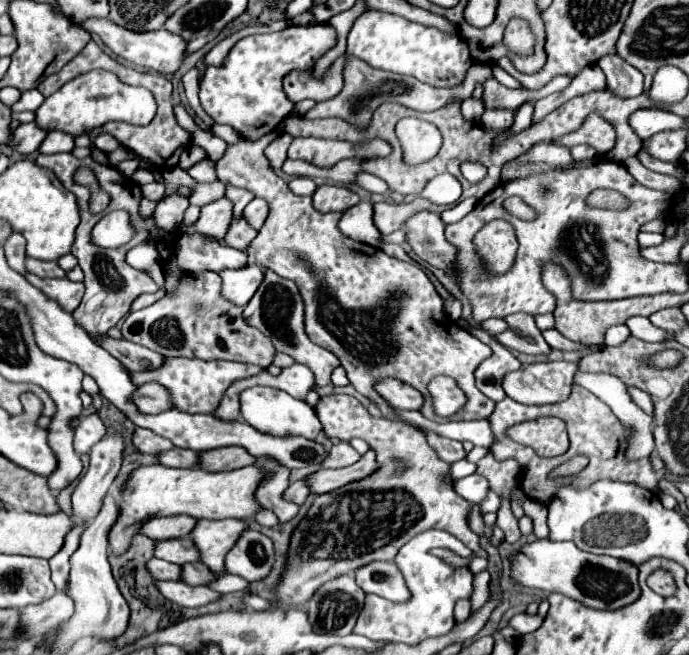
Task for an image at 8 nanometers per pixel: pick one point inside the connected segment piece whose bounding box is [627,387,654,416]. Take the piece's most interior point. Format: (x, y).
(642, 399)

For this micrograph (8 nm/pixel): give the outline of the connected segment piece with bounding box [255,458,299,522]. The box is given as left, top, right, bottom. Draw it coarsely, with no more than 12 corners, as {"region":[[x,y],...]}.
{"region":[[257,458],[265,472],[257,502],[271,508],[279,522],[299,510],[281,498],[289,486],[289,468],[277,460]]}

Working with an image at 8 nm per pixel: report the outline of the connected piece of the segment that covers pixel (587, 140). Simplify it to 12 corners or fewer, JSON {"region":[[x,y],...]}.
{"region":[[589,116],[579,132],[557,138],[571,148],[589,144],[599,155],[613,149],[616,133],[601,116]]}

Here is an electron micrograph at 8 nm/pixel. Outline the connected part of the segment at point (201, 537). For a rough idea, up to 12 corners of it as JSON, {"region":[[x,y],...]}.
{"region":[[197,520],[189,532],[199,560],[225,572],[223,558],[247,528],[241,520]]}

